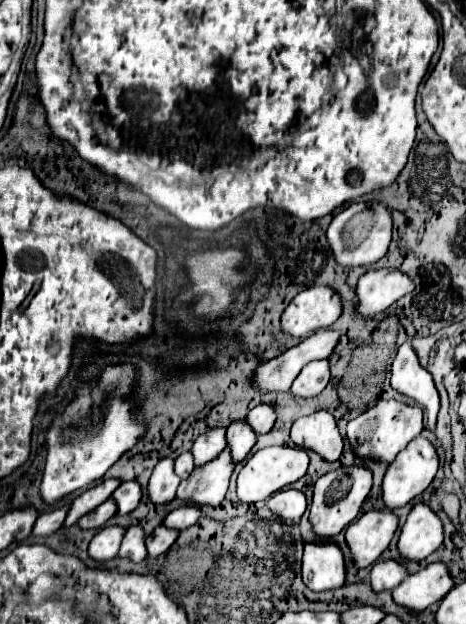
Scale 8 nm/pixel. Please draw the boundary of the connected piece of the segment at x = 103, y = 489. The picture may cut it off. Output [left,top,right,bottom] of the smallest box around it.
[63,480,121,528]

